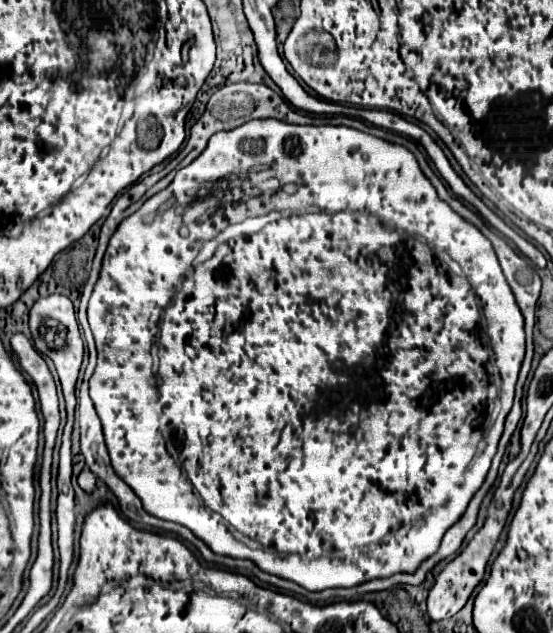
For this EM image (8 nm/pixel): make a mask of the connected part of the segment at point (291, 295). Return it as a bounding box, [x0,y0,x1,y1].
[88,119,526,591]

